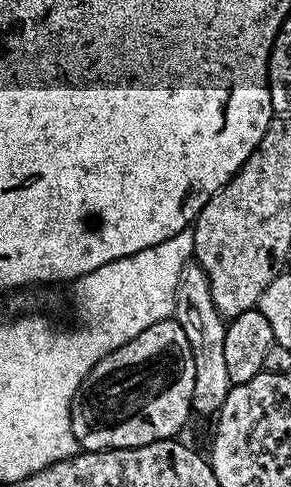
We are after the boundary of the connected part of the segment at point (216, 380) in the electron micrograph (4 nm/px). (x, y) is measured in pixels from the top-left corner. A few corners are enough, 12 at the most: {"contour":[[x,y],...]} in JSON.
{"contour":[[196,262],[179,274],[173,316],[195,358],[193,412],[212,417],[231,387],[227,321]]}

